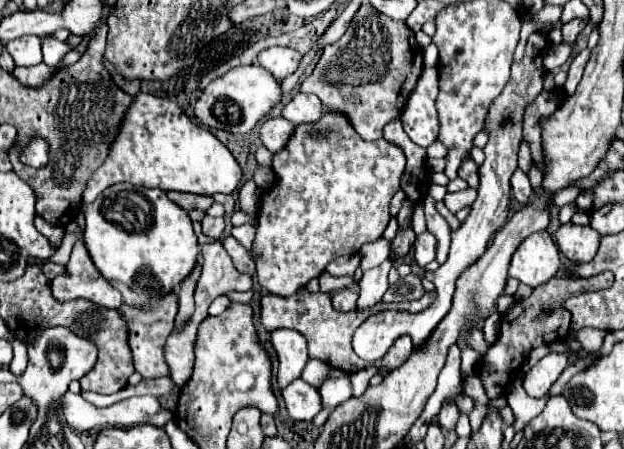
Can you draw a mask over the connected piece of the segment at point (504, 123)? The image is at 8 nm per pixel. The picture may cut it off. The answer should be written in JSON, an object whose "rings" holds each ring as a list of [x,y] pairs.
{"rings":[[[532,33],[528,37],[522,61],[512,63],[512,77],[510,77],[508,85],[498,95],[498,99],[492,101],[492,105],[490,105],[490,111],[488,111],[486,123],[484,123],[484,129],[488,133],[488,143],[484,147],[486,161],[478,169],[478,175],[480,175],[478,197],[472,203],[472,209],[470,209],[468,217],[462,221],[462,225],[456,231],[452,231],[452,241],[450,241],[450,251],[448,251],[446,263],[440,265],[432,273],[426,271],[426,275],[424,275],[426,279],[430,279],[438,287],[438,295],[436,295],[436,301],[428,309],[424,309],[422,313],[416,313],[416,315],[408,313],[408,331],[406,333],[414,339],[414,345],[424,343],[424,339],[428,339],[428,335],[432,333],[432,327],[436,327],[436,323],[440,323],[440,319],[448,313],[448,307],[452,307],[456,279],[460,277],[460,273],[466,267],[470,267],[476,259],[480,259],[480,255],[488,247],[492,235],[500,227],[504,227],[504,223],[506,223],[508,203],[510,203],[510,177],[518,167],[518,147],[522,141],[522,127],[520,127],[522,113],[524,113],[526,103],[532,103],[532,99],[544,87],[544,75],[546,75],[546,69],[542,65],[542,59],[544,59],[542,49],[546,49],[544,45],[548,45],[548,37],[544,33]]]}

